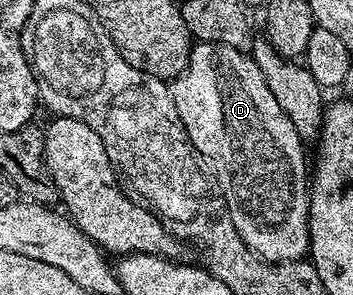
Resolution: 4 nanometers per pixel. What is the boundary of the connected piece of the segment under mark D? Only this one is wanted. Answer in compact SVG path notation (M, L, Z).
M196 43L192 47L187 65L183 67L183 73L176 76L170 81L171 97L177 106L177 114L181 118L181 122L185 126L185 130L189 134L189 138L193 142L193 146L198 151L200 157L205 158L206 163L211 163L210 171L215 171L214 179L217 181L218 191L221 193L223 200L227 203L229 210L229 218L233 218L233 226L237 226L237 234L241 234L241 238L245 242L245 246L249 246L251 252L257 253L262 260L269 260L272 264L284 264L290 260L301 260L308 255L311 246L311 235L309 234L309 206L311 205L311 193L309 191L309 158L303 153L305 141L299 136L297 130L294 129L293 122L289 120L289 116L281 110L281 106L277 104L277 99L266 86L265 77L258 69L257 62L252 60L246 51L234 48L233 46L225 46L224 44L205 44Z

